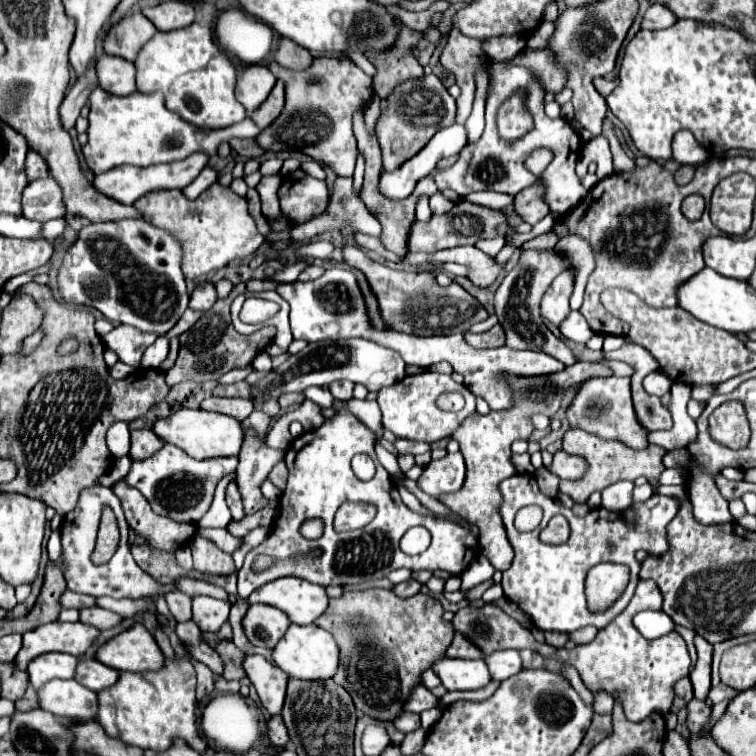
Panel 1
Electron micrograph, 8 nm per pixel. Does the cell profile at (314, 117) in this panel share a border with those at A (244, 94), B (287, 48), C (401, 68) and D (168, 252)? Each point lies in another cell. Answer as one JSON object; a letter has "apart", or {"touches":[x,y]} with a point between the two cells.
{"A":{"touches":[271,72]},"B":{"touches":[294,69]},"C":{"touches":[372,84]},"D":"apart"}

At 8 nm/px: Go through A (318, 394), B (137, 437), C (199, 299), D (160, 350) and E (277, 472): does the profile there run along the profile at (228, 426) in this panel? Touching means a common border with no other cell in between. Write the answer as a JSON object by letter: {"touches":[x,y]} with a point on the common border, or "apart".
{"A":"apart","B":{"touches":[158,436]},"C":"apart","D":"apart","E":"apart"}

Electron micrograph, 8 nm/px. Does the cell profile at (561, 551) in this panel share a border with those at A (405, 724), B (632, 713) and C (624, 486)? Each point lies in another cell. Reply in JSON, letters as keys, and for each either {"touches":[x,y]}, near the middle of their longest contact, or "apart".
{"A":"apart","B":{"touches":[624,608]},"C":{"touches":[616,510]}}

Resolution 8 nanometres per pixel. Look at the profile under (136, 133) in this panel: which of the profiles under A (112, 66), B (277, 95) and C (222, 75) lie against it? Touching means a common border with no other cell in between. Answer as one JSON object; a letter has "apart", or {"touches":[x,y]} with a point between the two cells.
{"A":{"touches":[114,94]},"B":{"touches":[255,123]},"C":{"touches":[184,119]}}

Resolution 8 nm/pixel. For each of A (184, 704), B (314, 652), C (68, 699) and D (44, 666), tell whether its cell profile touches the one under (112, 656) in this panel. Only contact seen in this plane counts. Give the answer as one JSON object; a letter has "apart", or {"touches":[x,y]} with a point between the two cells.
{"A":{"touches":[145,671]},"B":"apart","C":"apart","D":"apart"}

